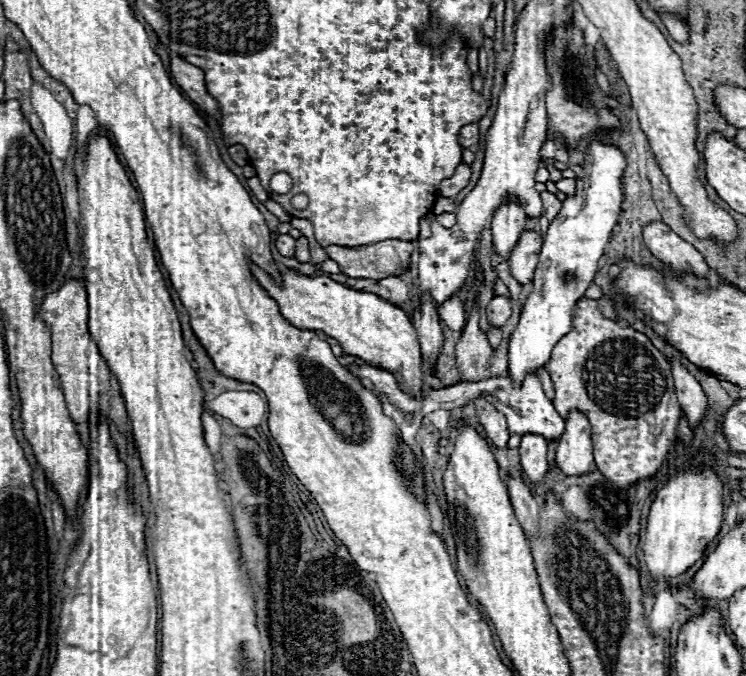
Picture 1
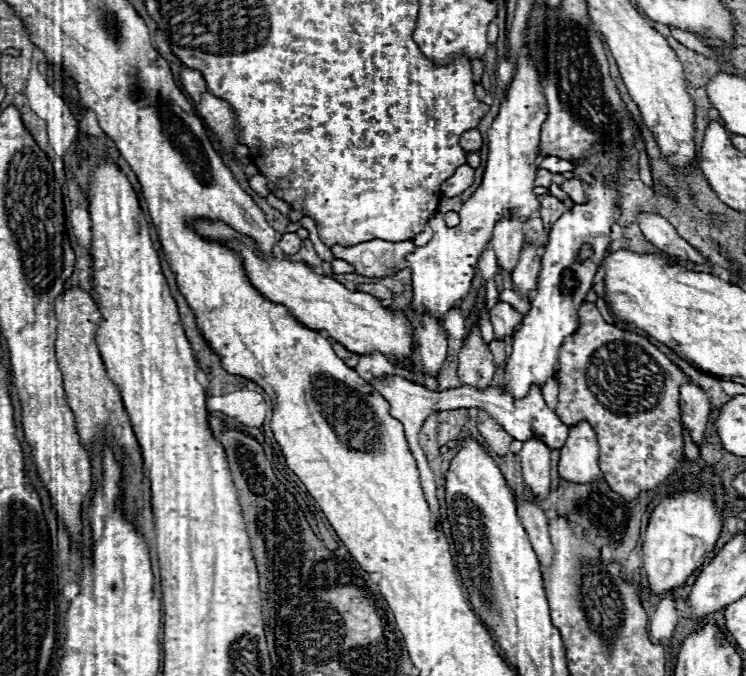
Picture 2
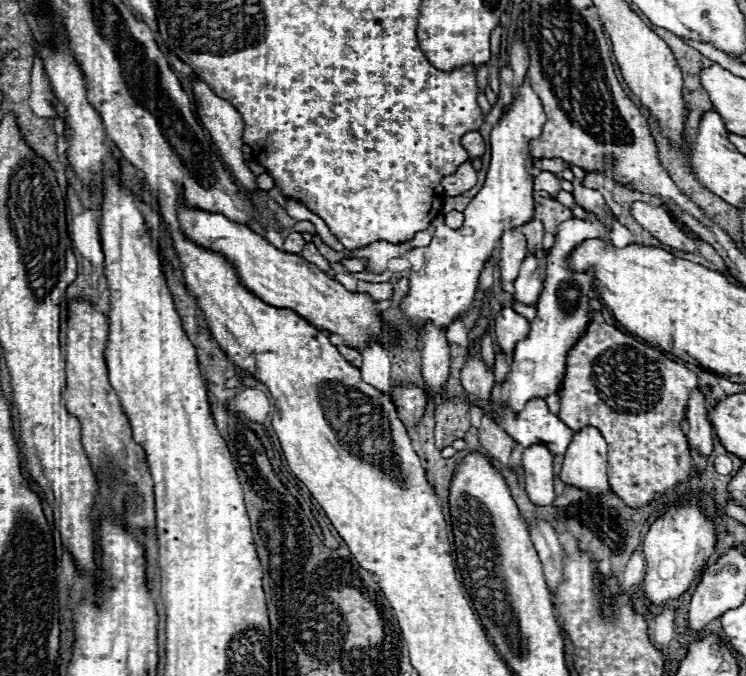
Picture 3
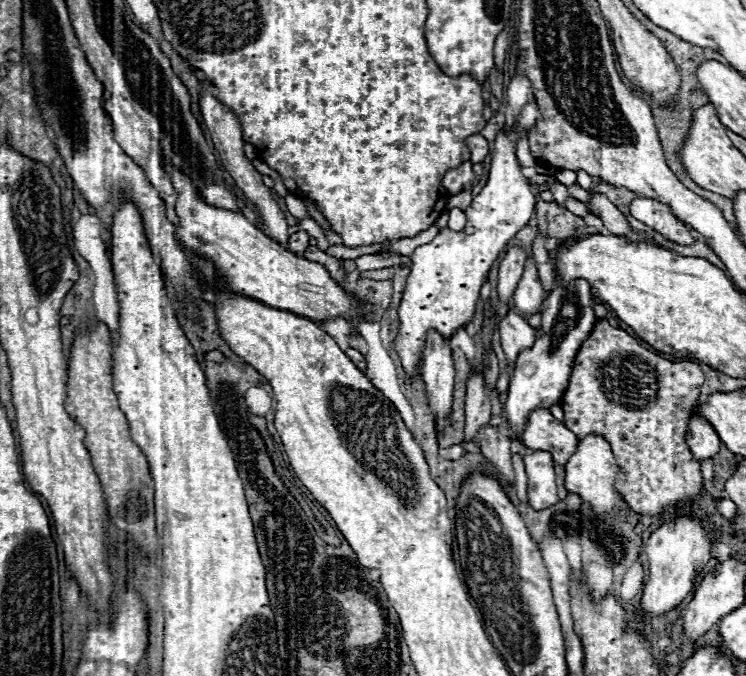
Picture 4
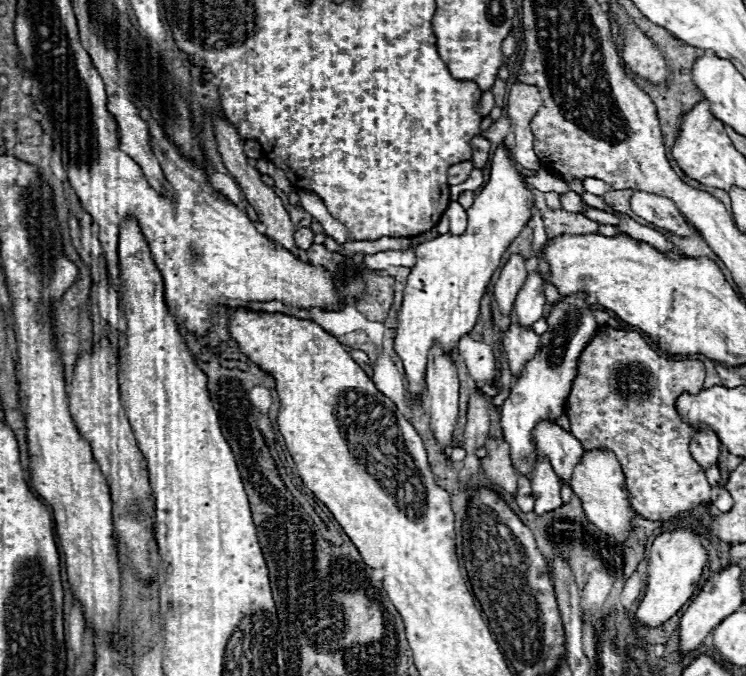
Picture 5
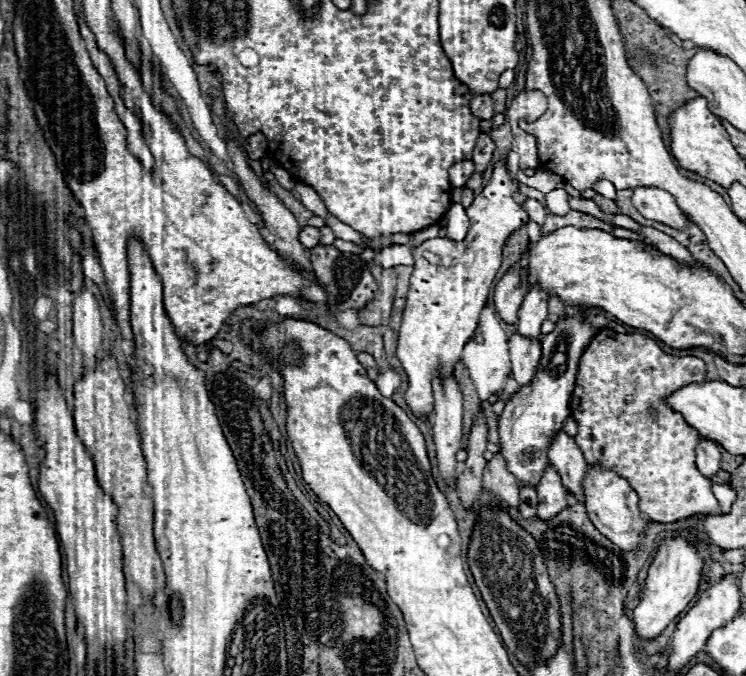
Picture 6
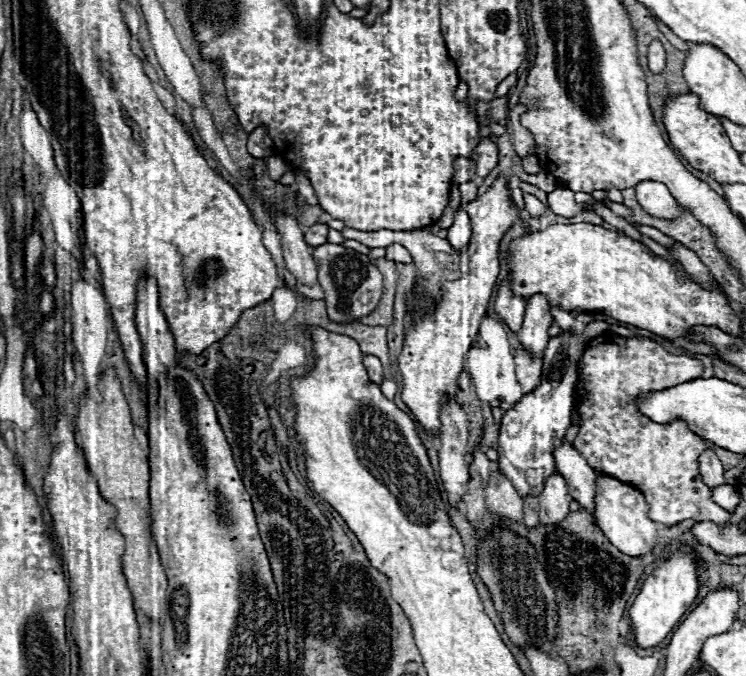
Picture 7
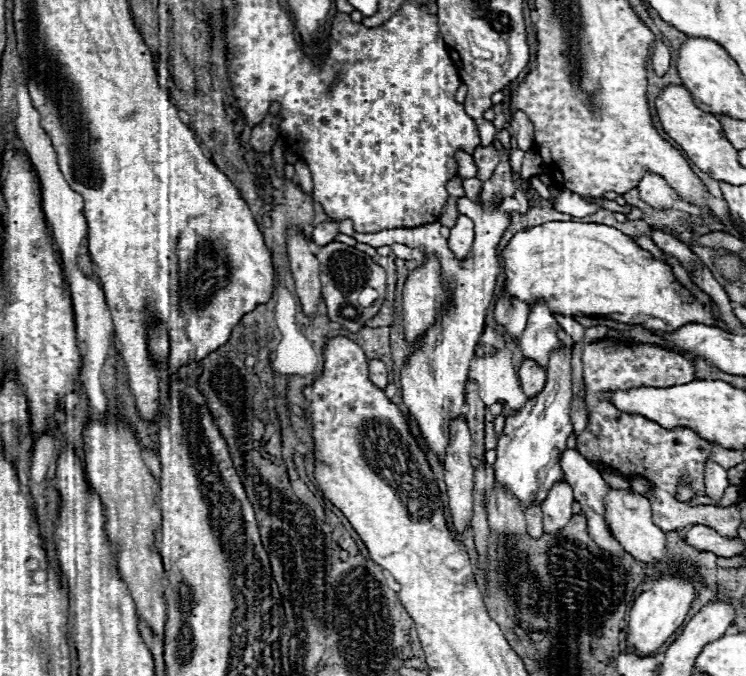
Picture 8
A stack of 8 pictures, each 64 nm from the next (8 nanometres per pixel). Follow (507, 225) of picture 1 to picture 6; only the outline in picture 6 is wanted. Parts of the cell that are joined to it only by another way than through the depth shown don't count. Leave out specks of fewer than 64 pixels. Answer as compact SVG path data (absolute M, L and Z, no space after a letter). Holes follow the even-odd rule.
M516 264L502 276L494 290L496 310L502 316L502 320L506 320L512 326L518 324L518 310L524 300L524 288L524 270Z

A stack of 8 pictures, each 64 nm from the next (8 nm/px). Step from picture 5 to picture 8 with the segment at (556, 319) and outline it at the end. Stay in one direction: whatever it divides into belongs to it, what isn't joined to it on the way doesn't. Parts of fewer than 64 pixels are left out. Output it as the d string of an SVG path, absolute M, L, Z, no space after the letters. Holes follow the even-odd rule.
M562 346L550 354L546 368L546 388L526 406L506 418L504 434L498 440L498 458L494 462L496 482L508 490L514 498L520 500L524 510L528 506L538 506L548 496L548 490L564 480L560 468L560 454L566 450L566 440L574 432L570 422L570 400L572 400L572 368L570 368L572 350Z

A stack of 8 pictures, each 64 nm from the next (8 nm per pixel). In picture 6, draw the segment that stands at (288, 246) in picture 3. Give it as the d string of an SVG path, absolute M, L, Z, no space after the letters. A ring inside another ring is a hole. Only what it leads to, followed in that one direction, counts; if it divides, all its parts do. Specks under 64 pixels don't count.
M314 226L302 228L302 232L300 232L300 242L302 242L306 248L318 246L318 244L320 244L320 228L314 228Z

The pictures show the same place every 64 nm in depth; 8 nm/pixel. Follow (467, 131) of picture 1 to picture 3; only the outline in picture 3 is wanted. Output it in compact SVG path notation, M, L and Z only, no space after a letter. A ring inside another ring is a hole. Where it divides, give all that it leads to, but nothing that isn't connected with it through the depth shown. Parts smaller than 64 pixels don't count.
M468 132L468 134L462 138L462 146L468 150L470 160L480 158L480 156L484 154L484 150L486 150L486 144L484 144L484 140L482 140L482 136L480 136L478 132Z

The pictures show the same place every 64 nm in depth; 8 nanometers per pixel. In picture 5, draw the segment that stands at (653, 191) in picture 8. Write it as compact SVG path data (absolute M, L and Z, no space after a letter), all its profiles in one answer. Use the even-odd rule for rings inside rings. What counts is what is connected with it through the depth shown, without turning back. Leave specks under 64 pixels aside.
M636 190L630 204L632 204L634 214L638 214L640 218L644 218L660 228L670 230L672 234L688 236L692 230L692 226L684 220L684 216L678 212L676 204L670 198Z

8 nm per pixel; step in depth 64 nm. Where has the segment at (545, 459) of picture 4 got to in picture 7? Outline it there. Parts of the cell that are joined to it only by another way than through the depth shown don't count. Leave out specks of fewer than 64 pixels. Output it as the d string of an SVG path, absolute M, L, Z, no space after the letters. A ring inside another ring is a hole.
M560 474L550 476L540 496L540 522L544 526L556 526L556 522L562 522L570 512L570 500L572 496L568 494L564 478Z

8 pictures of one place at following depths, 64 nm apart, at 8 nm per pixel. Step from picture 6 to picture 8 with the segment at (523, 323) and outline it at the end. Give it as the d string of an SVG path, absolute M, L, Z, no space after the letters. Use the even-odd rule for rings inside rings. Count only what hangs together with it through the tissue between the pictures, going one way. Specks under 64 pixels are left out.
M544 302L532 304L526 330L518 338L524 358L534 360L538 366L546 368L552 350L562 346L558 340L558 328L560 326L554 314L546 308Z

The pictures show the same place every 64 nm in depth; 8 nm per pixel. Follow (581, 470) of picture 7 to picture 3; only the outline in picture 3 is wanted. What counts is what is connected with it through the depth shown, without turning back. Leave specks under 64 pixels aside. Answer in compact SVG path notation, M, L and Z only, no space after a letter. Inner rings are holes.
M542 398L528 402L520 414L512 414L508 406L502 406L496 414L496 422L502 422L506 432L524 448L540 442L558 456L566 454L574 436L574 432L564 426L558 416L550 414Z

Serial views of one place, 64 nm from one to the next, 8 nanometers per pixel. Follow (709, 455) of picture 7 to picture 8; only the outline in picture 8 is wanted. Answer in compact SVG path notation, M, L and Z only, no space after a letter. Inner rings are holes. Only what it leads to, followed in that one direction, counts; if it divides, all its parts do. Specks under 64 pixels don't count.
M706 460L706 470L704 470L704 480L706 480L706 496L712 498L712 506L720 506L720 500L724 496L724 490L728 488L726 480L726 470L720 468L716 462Z

